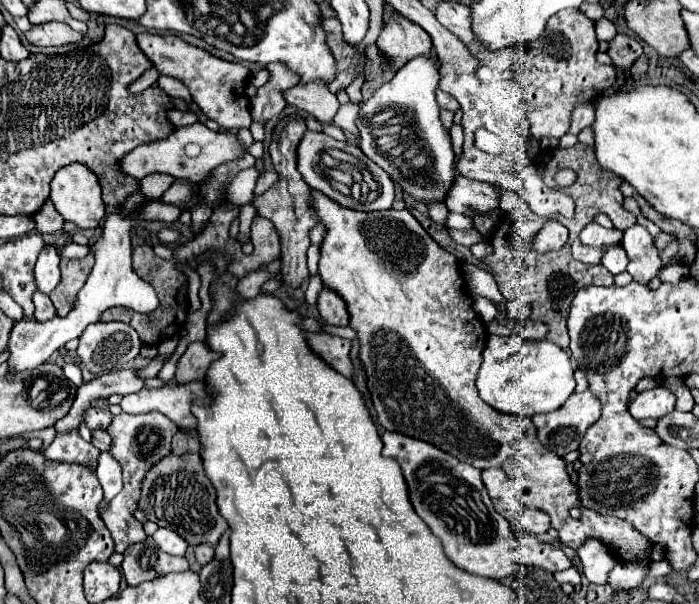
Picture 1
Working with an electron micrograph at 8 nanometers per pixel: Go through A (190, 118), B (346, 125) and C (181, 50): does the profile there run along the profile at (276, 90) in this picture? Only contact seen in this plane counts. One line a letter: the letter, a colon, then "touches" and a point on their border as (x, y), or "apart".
A: apart
B: apart
C: touches (249, 109)

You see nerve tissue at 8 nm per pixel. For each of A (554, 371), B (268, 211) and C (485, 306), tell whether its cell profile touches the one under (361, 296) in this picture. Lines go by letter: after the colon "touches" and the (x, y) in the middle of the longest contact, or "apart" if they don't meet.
A: touches (481, 398)
B: touches (313, 207)
C: touches (475, 310)

